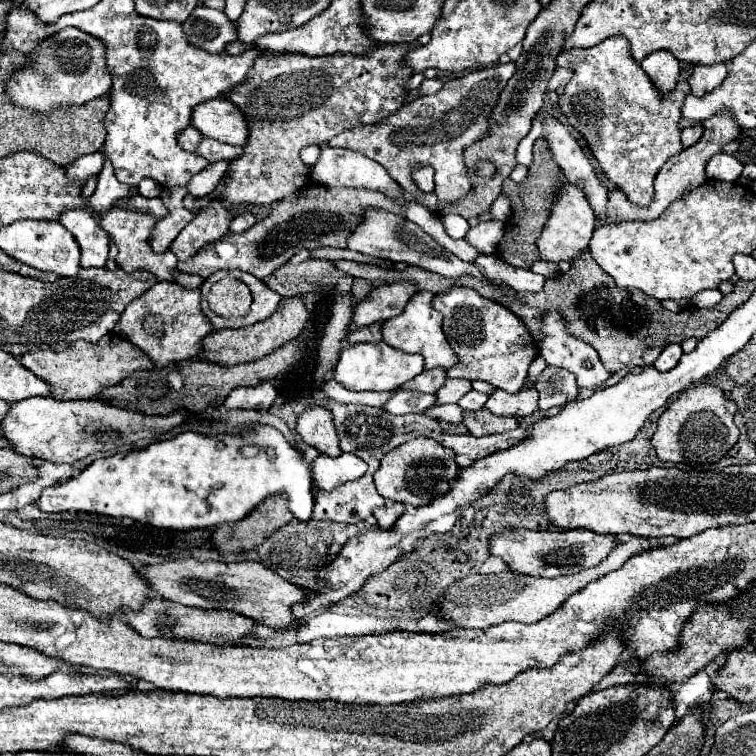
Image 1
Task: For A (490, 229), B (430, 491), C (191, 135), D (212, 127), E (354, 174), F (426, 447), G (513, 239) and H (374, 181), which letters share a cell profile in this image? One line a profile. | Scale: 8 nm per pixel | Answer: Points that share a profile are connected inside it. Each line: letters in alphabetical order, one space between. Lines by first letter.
A
B F
C
D
E H
G

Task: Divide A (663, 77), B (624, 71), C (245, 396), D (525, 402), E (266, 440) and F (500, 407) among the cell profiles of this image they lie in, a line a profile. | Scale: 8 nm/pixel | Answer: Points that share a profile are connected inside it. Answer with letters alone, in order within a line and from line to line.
A
B
C
D F
E

